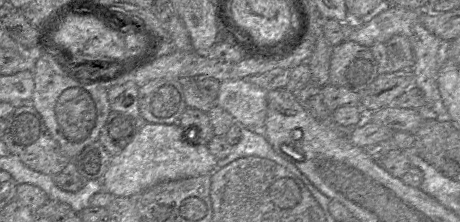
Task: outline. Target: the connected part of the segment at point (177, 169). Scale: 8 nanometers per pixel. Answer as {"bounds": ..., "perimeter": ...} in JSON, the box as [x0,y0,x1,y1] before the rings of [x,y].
{"bounds":[101,123,218,198],"perimeter":[[[147,123],[137,131],[119,155],[111,158],[108,170],[101,180],[102,189],[113,197],[131,198],[161,182],[212,174],[218,160],[207,145],[187,142],[187,135],[188,130],[178,123]]]}

